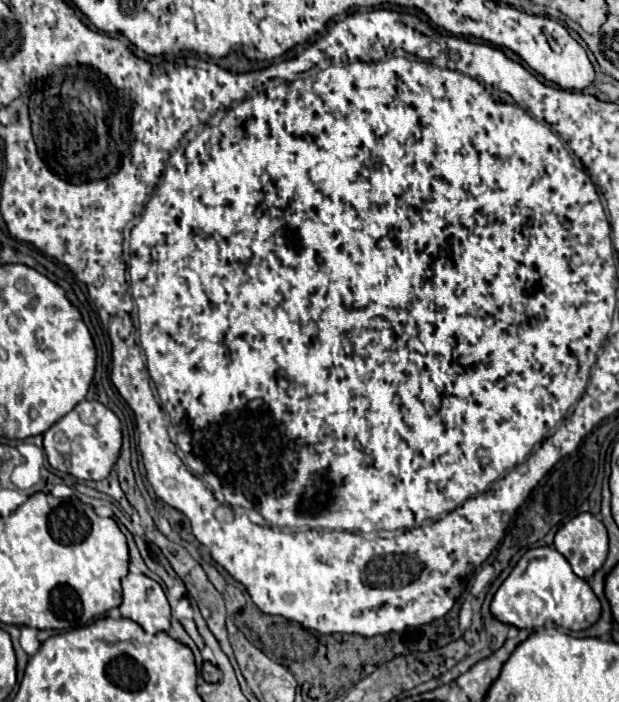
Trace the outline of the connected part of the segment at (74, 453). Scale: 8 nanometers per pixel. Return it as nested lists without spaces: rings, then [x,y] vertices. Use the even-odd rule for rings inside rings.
[[[82,400],[70,414],[60,418],[44,434],[44,452],[52,468],[72,474],[80,480],[104,480],[114,468],[122,448],[122,424],[116,414],[100,402]],[[62,454],[70,456],[70,466],[62,462]]]

